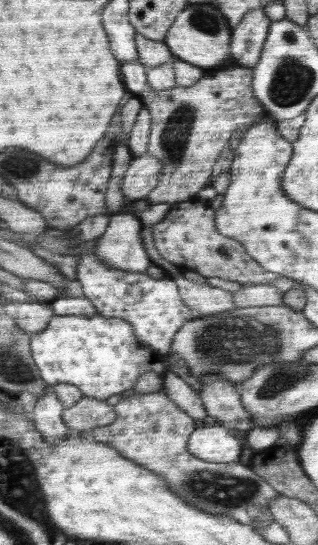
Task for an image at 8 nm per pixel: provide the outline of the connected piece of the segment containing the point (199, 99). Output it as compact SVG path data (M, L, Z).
M235 64L234 67L215 71L213 76L211 74L213 71L188 87L176 85L166 91L159 91L154 96L151 95L150 86L146 85L137 95L144 100L142 103L150 110L152 118L147 153L162 162L162 173L157 186L148 194L142 205L152 206L162 202L173 205L187 199L197 198L198 192L211 184L213 165L217 162L219 154L229 146L229 138L235 132L244 132L267 116L264 106L254 97L251 69Z

